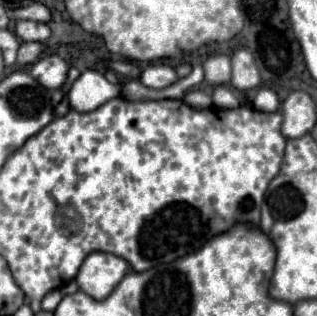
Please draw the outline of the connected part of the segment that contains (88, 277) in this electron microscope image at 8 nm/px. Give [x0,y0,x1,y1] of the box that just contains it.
[77,252,129,298]

